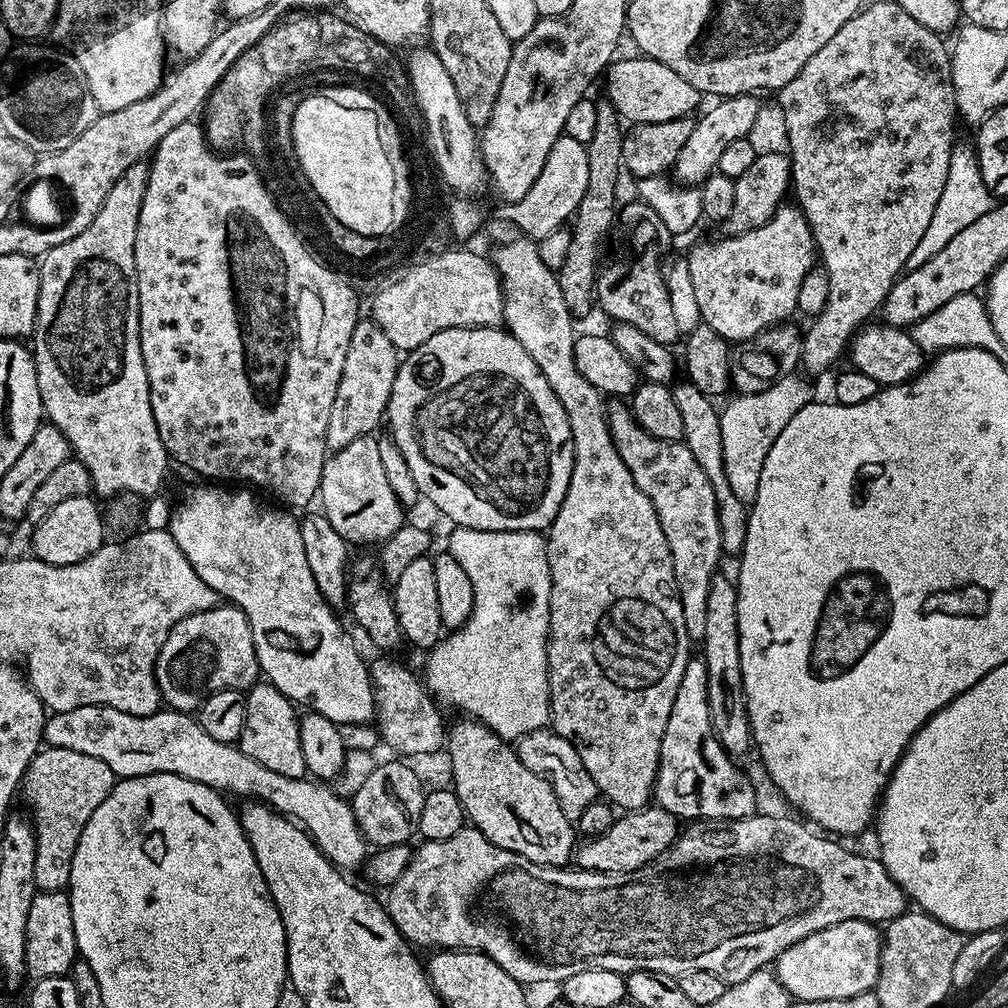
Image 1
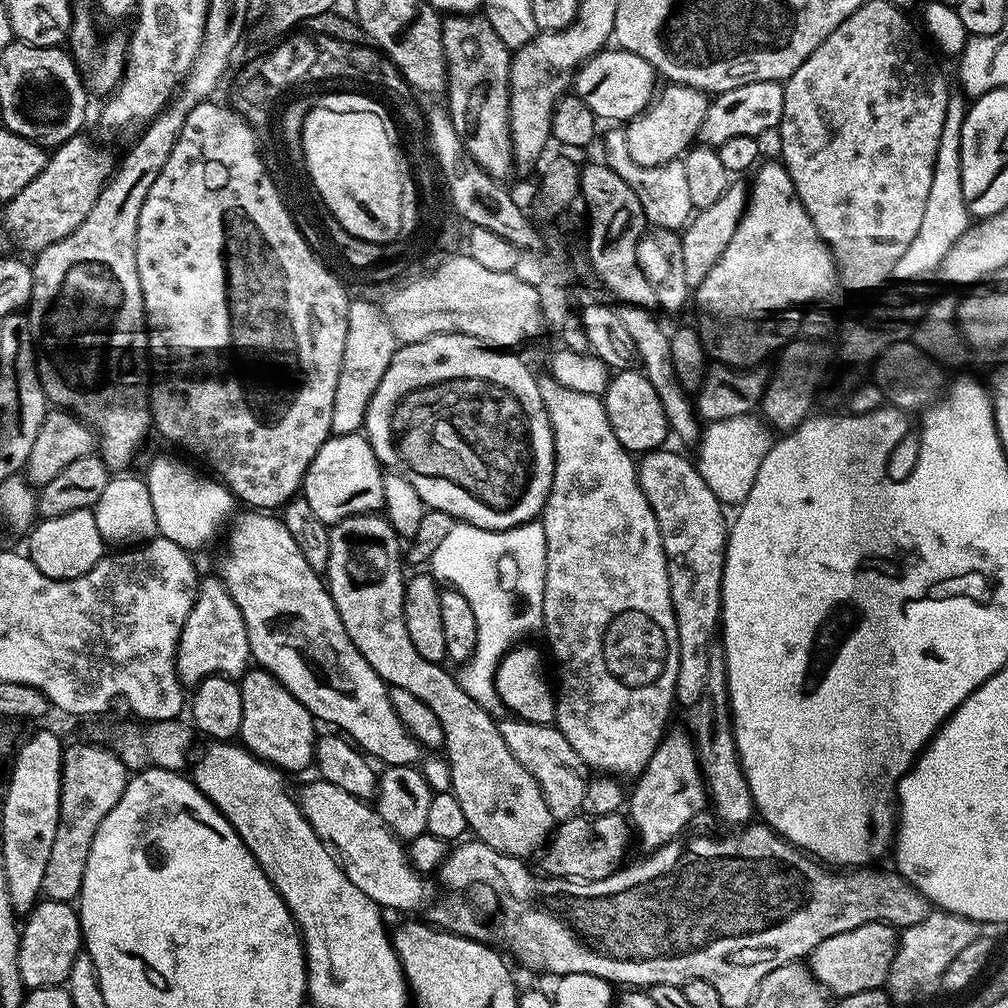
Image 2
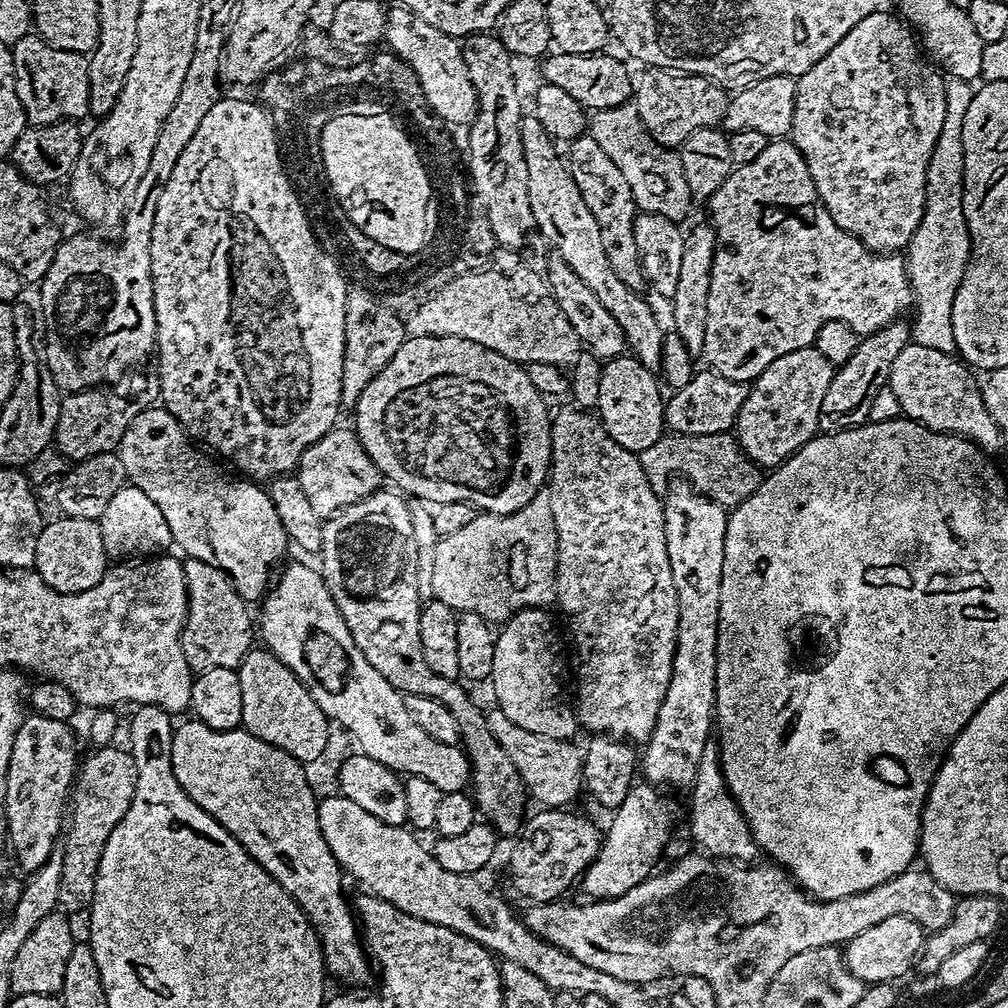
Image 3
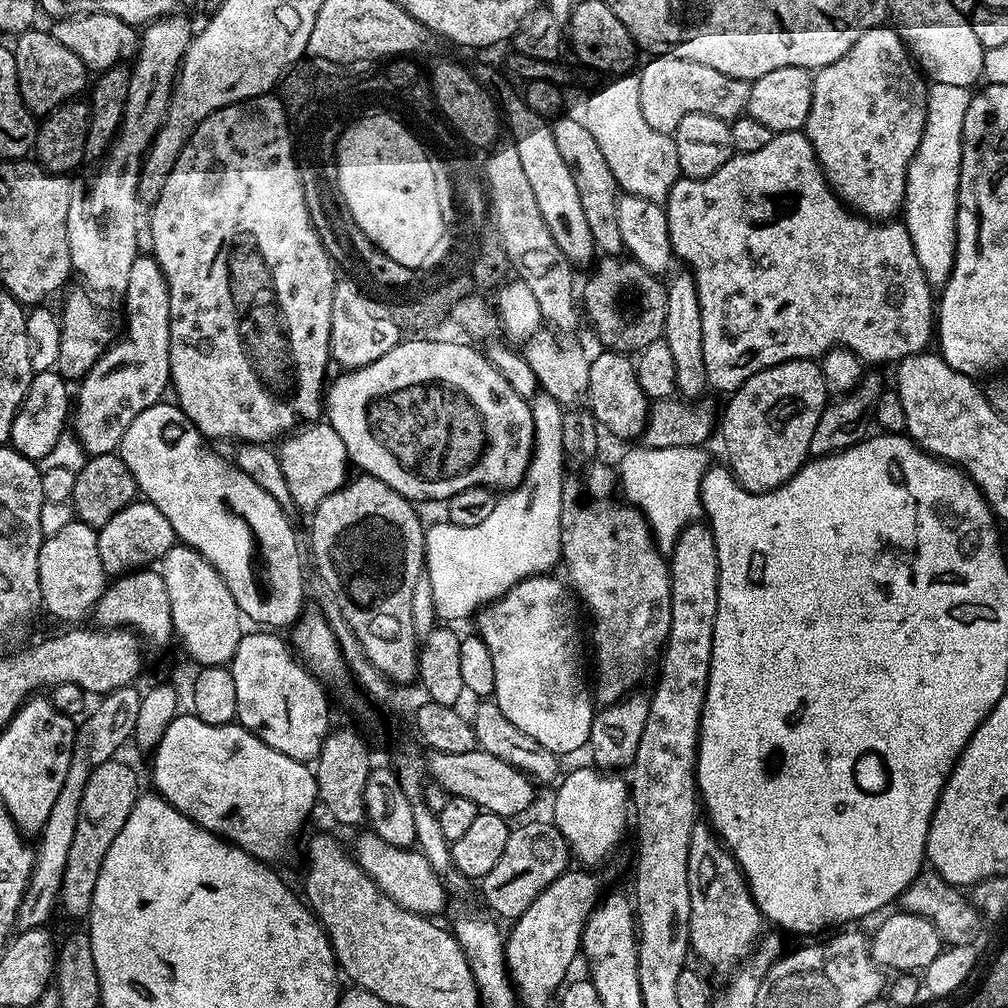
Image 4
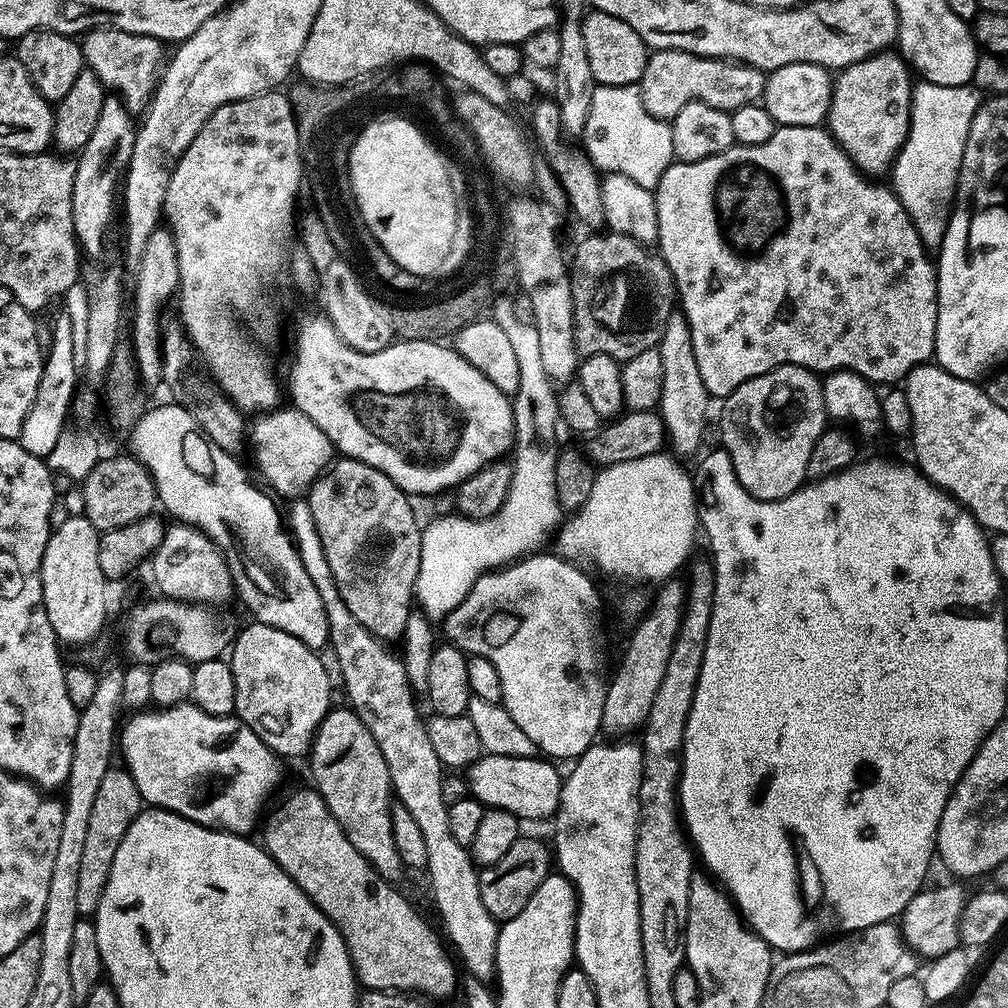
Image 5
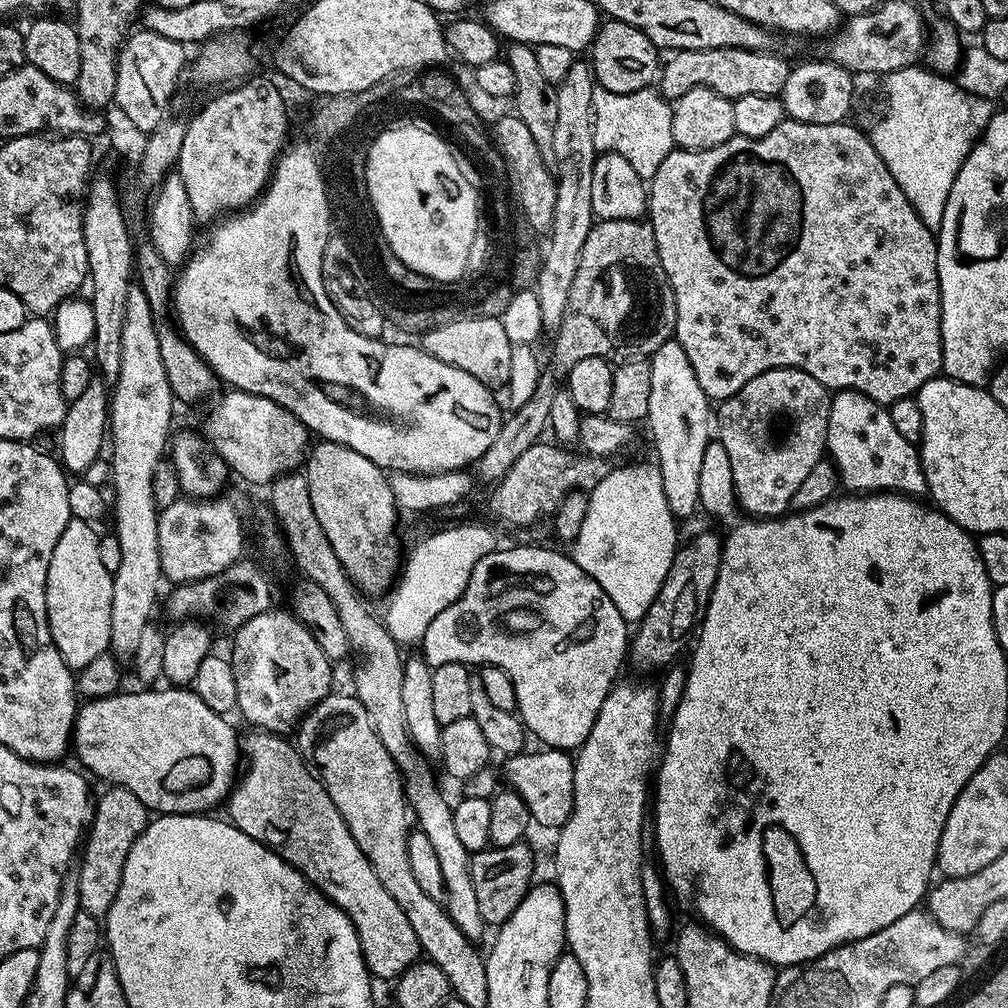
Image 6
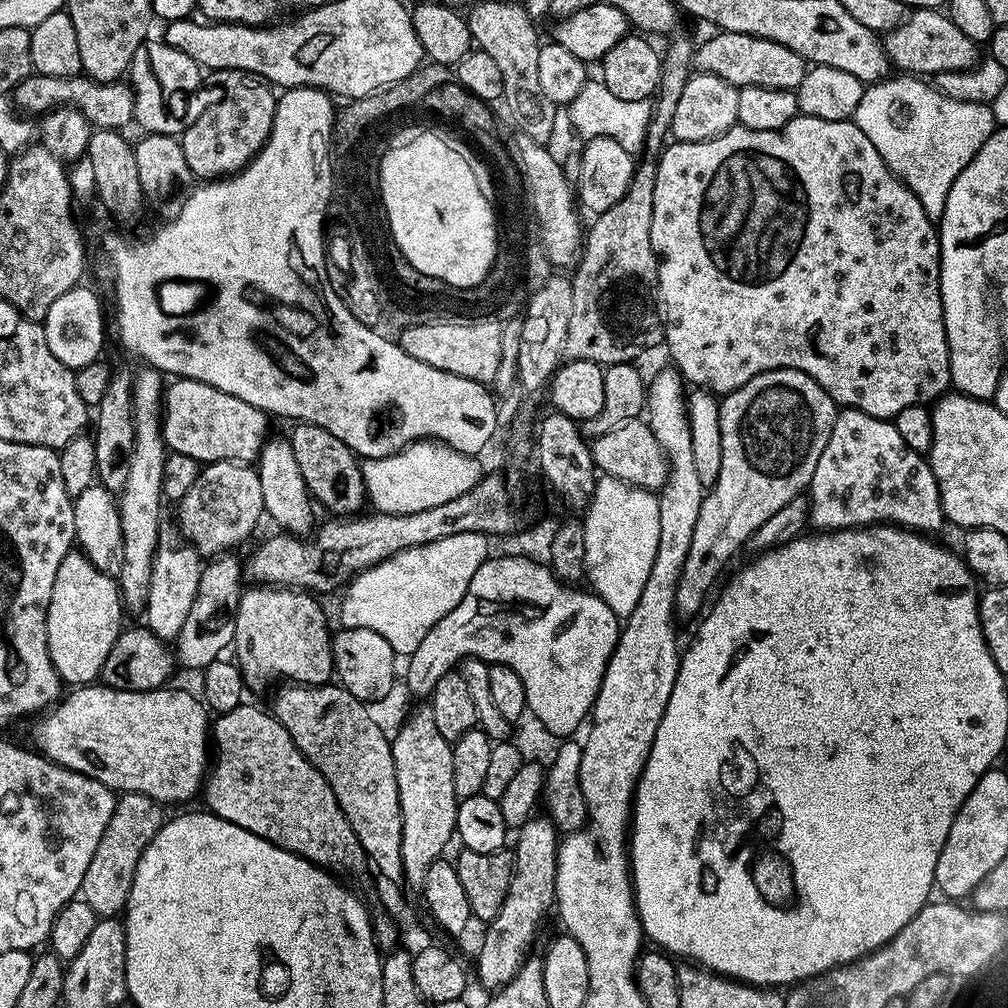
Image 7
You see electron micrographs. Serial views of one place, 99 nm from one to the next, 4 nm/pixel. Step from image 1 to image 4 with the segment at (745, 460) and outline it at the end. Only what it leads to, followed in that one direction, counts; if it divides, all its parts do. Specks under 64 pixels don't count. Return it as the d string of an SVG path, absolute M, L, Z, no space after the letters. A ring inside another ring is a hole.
M637 446L637 448L630 449L620 460L620 468L618 467L619 491L621 493L624 491L623 499L631 504L632 507L638 509L638 511L648 519L648 524L652 528L652 535L656 537L657 545L659 545L661 549L671 550L671 548L676 545L676 536L674 535L674 531L672 532L672 524L680 524L679 526L684 526L689 522L696 522L701 519L702 505L700 503L700 484L704 481L704 474L710 467L710 461L708 461L708 456L704 451L705 449L703 447L691 448L690 446L670 446L669 448L646 448Z

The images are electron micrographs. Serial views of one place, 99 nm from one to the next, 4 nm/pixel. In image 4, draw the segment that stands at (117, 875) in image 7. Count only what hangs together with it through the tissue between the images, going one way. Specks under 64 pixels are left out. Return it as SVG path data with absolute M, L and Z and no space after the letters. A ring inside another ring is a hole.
M120 758L102 762L90 774L86 790L82 794L82 806L78 810L78 830L74 830L74 842L70 842L70 854L66 854L66 870L62 874L59 907L68 916L87 917L94 902L94 886L98 886L98 874L106 858L106 850L114 843L114 838L126 826L130 810L138 795L136 772Z

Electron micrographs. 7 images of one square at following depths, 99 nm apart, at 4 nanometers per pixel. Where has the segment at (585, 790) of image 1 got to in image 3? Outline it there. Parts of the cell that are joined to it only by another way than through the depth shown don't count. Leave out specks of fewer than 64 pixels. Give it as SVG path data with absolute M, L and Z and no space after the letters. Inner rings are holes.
M493 707L493 712L489 711L487 713L488 718L488 725L490 726L490 734L494 734L494 738L498 740L498 746L502 748L506 752L506 758L510 758L510 762L514 762L514 766L518 770L518 774L520 775L520 780L523 782L527 795L529 797L532 796L534 799L540 803L540 806L543 806L545 809L548 810L564 810L569 807L568 803L571 802L572 799L575 798L576 795L581 795L582 792L582 781L584 779L584 761L582 759L582 752L581 749L578 747L575 748L575 743L569 742L567 740L555 740L554 738L546 738L542 734L530 734L530 730L522 730L522 726L518 726L514 722L510 722L510 718L506 718L506 714L500 707Z

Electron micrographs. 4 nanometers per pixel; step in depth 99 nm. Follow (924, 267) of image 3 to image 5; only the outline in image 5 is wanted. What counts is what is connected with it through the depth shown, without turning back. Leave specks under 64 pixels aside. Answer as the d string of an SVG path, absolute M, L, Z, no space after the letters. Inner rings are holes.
M920 80L912 89L912 117L908 137L892 163L890 184L914 222L924 247L939 249L948 229L948 218L956 199L962 154L970 134L970 122L980 109L982 92L972 84L934 86Z

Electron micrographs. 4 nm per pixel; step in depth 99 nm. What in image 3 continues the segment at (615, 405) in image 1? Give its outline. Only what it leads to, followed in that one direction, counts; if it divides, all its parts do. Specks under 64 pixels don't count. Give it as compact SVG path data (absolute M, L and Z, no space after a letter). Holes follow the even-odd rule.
M676 478L662 496L666 526L666 554L670 554L670 574L674 574L674 590L678 594L678 634L674 646L674 662L666 698L658 706L658 718L648 743L643 745L638 768L643 779L653 786L660 784L691 785L696 776L702 750L709 741L716 711L716 667L718 666L718 606L722 598L722 562L726 546L728 512L723 503L696 491L687 480Z

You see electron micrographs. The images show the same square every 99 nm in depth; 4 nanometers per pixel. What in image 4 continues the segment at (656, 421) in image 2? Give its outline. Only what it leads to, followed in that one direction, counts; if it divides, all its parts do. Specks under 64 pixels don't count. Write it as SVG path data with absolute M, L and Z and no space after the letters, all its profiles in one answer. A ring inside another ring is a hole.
M600 350L597 356L593 355L590 360L590 378L588 379L588 395L586 404L596 419L599 427L609 432L612 436L617 436L620 440L628 440L632 435L639 433L643 429L644 421L648 418L650 401L648 395L638 386L638 376L636 374L635 363L625 353L613 352L611 350Z

